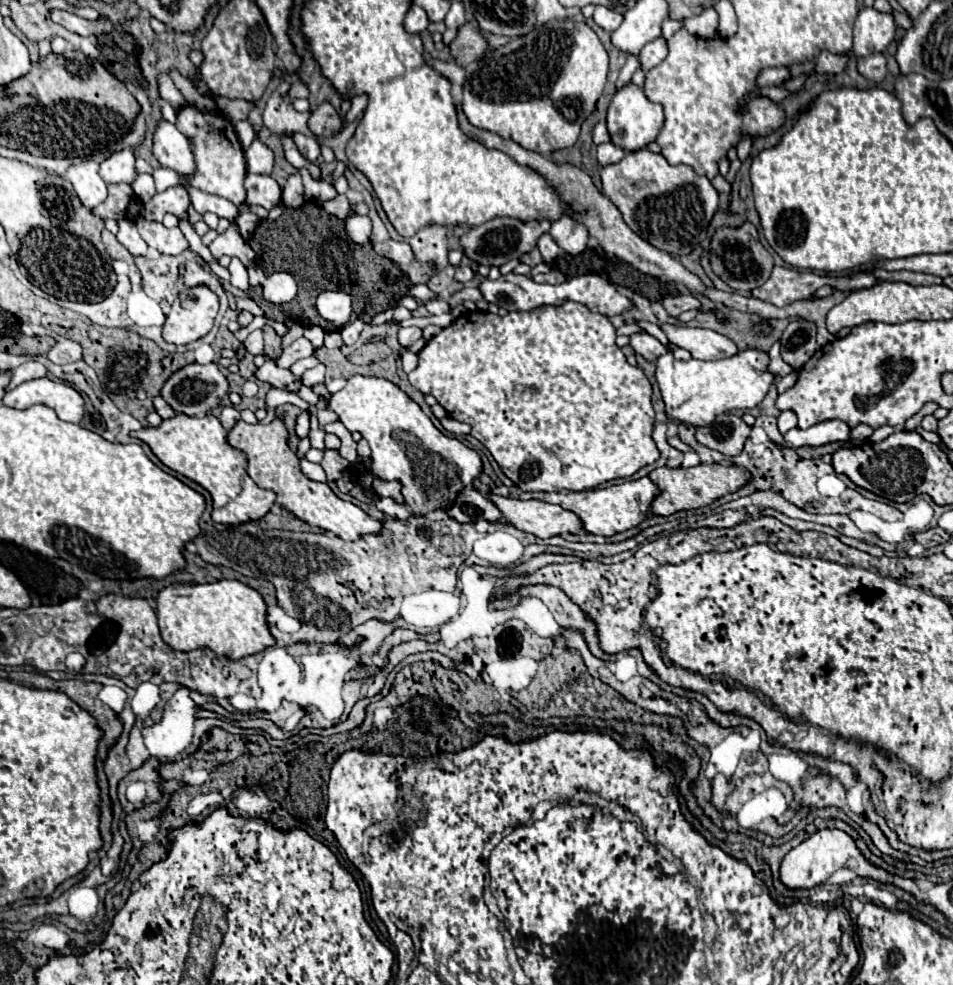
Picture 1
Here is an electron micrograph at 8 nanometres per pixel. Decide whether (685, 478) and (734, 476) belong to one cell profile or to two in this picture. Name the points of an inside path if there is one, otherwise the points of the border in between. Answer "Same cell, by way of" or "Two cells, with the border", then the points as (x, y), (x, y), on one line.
Same cell, by way of (709, 474)

